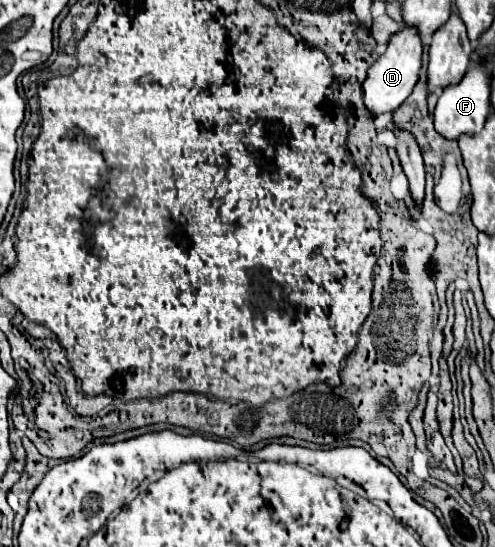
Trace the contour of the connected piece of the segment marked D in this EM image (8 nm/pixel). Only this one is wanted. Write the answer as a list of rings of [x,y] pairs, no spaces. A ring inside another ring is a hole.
[[[402,28],[392,36],[388,50],[368,68],[366,80],[362,84],[364,106],[372,118],[384,112],[394,112],[412,94],[412,88],[418,80],[420,66],[422,66],[422,42],[420,38],[416,38],[416,34],[412,34],[412,30]]]

